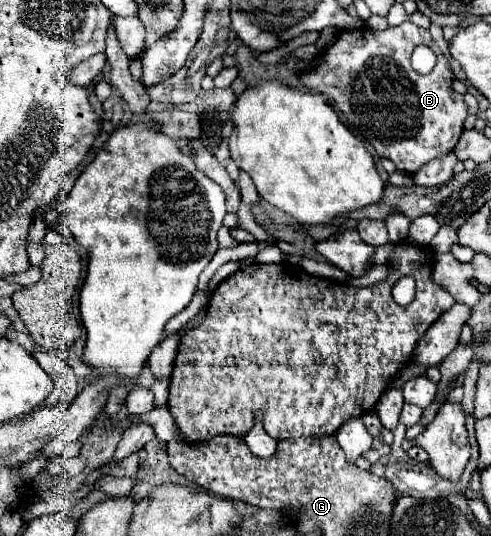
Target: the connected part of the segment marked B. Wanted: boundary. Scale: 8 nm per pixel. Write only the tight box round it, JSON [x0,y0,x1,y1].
[301,22,467,174]

